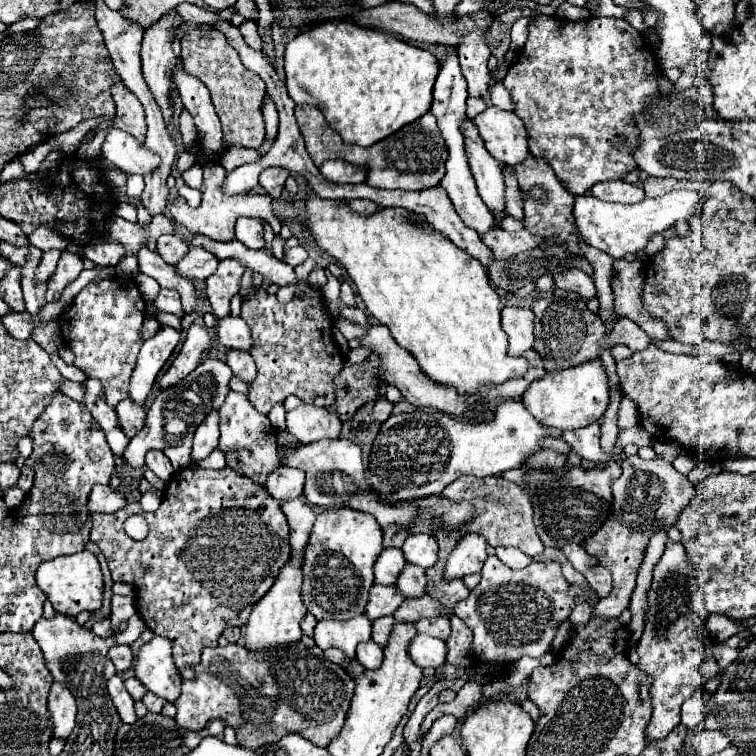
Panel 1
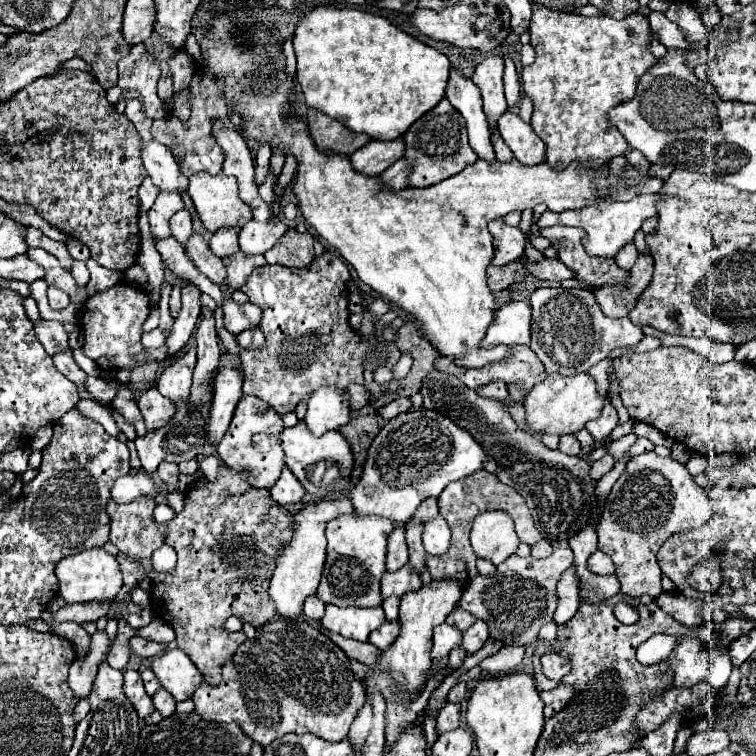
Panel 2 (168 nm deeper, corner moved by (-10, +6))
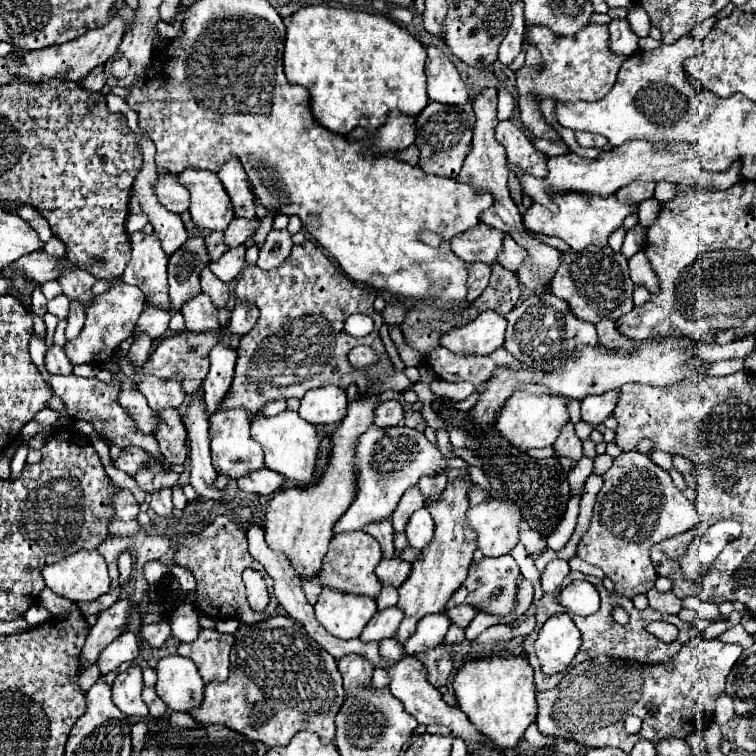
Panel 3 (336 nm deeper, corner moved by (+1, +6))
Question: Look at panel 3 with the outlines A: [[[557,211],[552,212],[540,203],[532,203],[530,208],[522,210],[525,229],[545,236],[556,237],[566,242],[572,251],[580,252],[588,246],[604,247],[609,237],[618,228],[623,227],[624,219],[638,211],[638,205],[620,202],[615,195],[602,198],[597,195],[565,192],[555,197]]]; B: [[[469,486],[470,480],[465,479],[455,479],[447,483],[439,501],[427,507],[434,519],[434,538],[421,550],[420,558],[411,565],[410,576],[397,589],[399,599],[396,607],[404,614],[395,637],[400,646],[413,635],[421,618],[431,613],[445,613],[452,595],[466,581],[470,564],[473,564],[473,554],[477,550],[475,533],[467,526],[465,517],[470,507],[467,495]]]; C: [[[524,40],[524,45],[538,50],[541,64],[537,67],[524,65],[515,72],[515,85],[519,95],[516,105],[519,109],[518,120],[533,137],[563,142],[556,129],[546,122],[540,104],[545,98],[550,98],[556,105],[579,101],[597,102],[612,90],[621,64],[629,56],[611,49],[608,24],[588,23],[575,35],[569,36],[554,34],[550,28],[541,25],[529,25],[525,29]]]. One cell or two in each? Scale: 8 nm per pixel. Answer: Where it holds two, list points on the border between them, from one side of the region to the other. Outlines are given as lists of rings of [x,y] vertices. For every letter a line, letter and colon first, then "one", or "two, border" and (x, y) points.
A: one
B: one
C: one

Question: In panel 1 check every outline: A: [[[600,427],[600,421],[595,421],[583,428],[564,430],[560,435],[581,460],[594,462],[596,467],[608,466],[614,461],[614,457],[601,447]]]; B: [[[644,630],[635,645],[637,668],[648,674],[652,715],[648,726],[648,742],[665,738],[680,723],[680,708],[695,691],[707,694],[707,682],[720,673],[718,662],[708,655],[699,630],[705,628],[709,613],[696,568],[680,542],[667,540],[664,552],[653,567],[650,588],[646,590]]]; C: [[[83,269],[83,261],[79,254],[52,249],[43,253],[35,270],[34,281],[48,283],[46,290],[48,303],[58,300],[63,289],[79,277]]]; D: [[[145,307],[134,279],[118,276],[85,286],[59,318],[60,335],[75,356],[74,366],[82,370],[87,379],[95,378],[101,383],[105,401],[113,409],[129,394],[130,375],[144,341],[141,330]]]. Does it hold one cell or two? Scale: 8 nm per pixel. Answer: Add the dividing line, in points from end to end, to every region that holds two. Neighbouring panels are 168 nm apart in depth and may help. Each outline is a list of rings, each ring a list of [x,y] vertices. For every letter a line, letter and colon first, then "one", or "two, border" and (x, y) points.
A: one
B: one
C: two, border (62, 251), (55, 267), (47, 282)
D: one

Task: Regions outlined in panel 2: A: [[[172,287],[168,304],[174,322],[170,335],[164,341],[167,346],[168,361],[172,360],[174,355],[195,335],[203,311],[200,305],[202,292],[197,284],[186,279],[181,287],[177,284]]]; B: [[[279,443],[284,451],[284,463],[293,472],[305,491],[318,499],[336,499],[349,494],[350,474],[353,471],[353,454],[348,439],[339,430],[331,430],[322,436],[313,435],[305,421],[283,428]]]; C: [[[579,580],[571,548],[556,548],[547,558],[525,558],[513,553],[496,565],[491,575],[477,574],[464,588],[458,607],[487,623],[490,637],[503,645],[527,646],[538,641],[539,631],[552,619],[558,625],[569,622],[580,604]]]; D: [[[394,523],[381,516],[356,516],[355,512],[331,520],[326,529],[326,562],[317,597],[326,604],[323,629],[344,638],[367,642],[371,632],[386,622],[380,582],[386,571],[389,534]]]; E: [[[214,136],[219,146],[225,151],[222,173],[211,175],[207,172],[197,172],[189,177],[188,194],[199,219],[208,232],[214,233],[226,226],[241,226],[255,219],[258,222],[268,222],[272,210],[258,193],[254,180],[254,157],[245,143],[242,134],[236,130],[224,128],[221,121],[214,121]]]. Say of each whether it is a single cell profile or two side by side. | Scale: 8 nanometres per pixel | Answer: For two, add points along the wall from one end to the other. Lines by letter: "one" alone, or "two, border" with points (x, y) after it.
A: two, border (180, 287), (181, 304), (174, 319)
B: one
C: two, border (573, 565), (568, 567), (556, 582), (557, 605), (552, 616), (553, 618)
D: two, border (326, 605), (332, 603), (339, 606), (381, 606)
E: two, border (222, 173), (231, 175), (236, 180), (238, 197), (250, 209), (253, 218)

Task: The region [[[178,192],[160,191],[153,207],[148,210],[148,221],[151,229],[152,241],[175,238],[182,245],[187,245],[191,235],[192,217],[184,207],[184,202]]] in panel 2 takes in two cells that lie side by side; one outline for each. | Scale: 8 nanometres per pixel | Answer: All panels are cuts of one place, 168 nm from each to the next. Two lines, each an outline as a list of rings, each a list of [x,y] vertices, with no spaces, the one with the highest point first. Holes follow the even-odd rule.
[[[160,191],[153,207],[148,210],[148,221],[154,243],[172,237],[170,218],[175,212],[183,209],[184,202],[181,198],[178,192]]]
[[[183,208],[173,214],[170,218],[170,229],[172,238],[175,238],[182,245],[187,245],[191,235],[194,234],[192,228],[192,217],[188,210]]]

